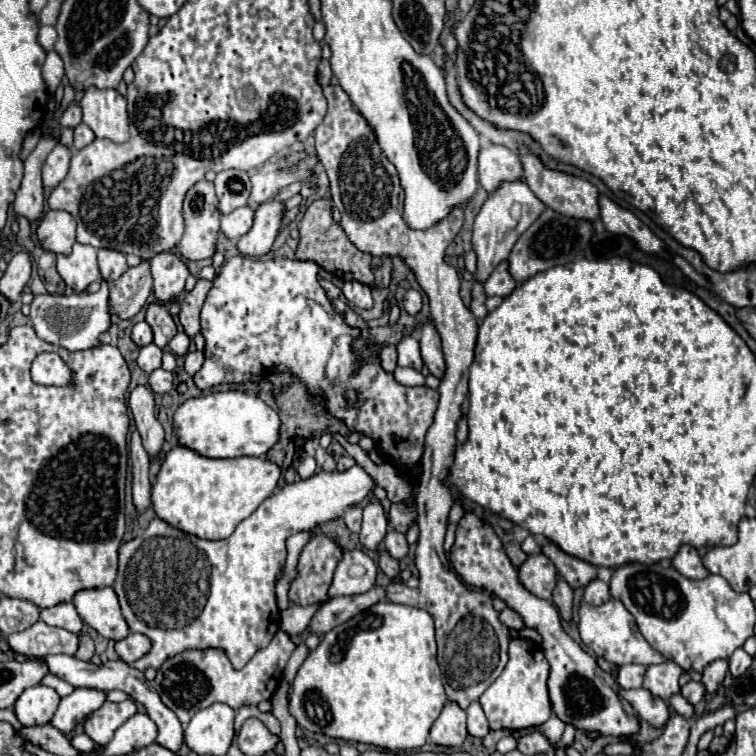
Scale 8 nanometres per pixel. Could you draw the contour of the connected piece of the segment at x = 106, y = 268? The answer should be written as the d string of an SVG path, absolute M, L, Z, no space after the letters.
M99 248L99 270L101 276L109 282L109 280L117 280L125 270L127 270L127 262L125 262L125 254L119 250L111 250L111 248Z

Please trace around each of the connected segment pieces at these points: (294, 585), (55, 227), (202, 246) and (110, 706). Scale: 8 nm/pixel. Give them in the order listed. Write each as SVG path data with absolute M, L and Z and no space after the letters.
M313 536L303 548L297 564L297 576L291 582L289 602L307 606L323 606L329 596L327 588L331 586L333 572L343 558L343 548L337 538L331 536Z
M49 210L43 214L37 226L37 238L41 248L51 250L55 254L71 254L71 246L75 244L75 220L69 212Z
M197 182L183 200L185 234L175 246L183 260L205 260L217 252L219 220L217 196L211 182Z
M131 698L125 702L105 702L99 710L95 710L87 720L85 720L85 732L89 738L93 738L99 744L107 744L115 730L123 726L131 716L137 714L137 706Z

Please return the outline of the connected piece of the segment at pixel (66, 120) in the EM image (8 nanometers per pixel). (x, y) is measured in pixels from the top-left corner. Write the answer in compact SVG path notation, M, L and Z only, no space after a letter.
M69 104L69 108L63 112L59 126L61 128L77 128L81 124L81 108L77 104Z

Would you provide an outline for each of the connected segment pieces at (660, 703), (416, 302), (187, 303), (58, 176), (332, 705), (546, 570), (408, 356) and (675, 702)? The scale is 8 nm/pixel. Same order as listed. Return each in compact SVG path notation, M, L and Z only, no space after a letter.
M647 688L621 690L619 694L635 708L639 718L649 722L651 726L659 728L669 720L669 704L665 700L659 700L659 696L651 696Z
M407 290L405 292L405 298L403 298L403 308L409 312L409 314L417 314L421 310L421 294L417 290Z
M197 280L197 286L193 288L193 292L185 294L179 320L181 320L181 326L189 338L193 338L199 332L199 312L201 312L201 306L203 306L209 290L211 290L209 280Z
M57 144L51 150L51 154L43 164L43 184L47 188L55 188L65 178L69 170L69 160L71 160L71 152L63 144Z
M381 600L379 604L359 612L357 616L353 616L351 620L347 620L345 624L333 628L329 634L323 636L323 640L319 642L317 650L311 652L303 666L299 668L295 682L293 682L293 694L291 694L291 702L289 702L289 712L291 716L297 720L297 724L301 728L307 728L309 732L317 732L317 734L325 734L331 738L341 738L341 740L349 740L349 742L363 742L363 744L373 744L379 746L383 750L391 750L391 752L413 752L419 750L427 736L429 736L429 728L431 724L437 720L439 712L445 706L445 690L443 690L442 674L437 664L437 646L435 646L435 628L433 628L433 620L425 610L413 608L413 606L405 606L405 604L395 604L395 602L387 602Z
M535 554L525 560L525 564L519 568L519 580L521 584L537 598L551 600L555 584L557 584L559 572L555 564L545 554Z
M403 336L401 342L397 344L397 352L399 352L399 366L411 366L421 370L423 360L421 360L421 352L419 352L419 340L413 336Z
M679 694L679 696L671 696L669 704L671 704L671 708L673 708L677 714L681 714L681 716L685 716L685 718L691 718L691 716L693 716L693 706L691 706L681 694Z

